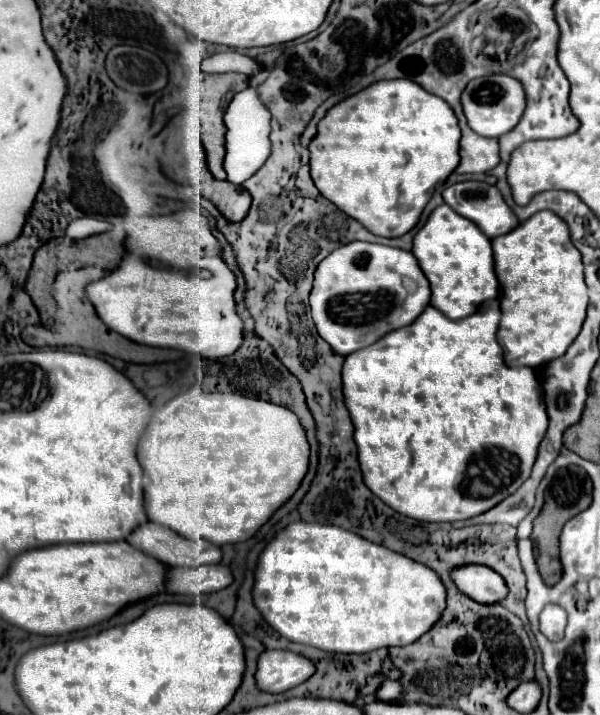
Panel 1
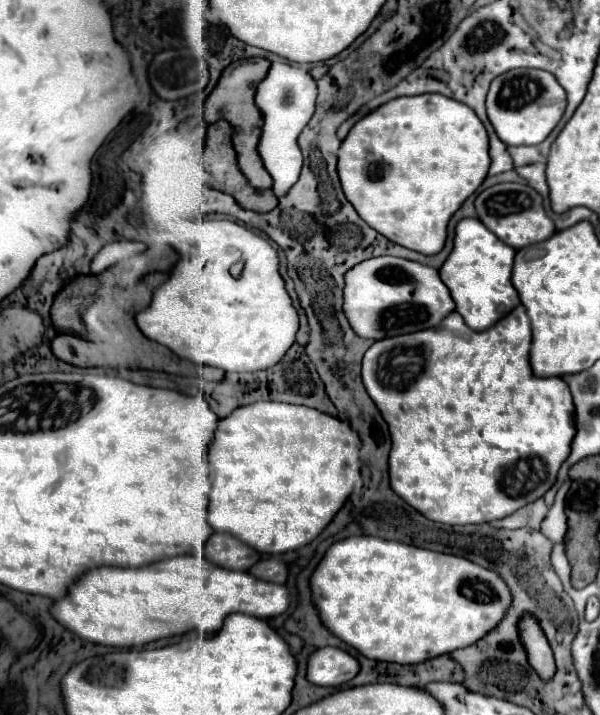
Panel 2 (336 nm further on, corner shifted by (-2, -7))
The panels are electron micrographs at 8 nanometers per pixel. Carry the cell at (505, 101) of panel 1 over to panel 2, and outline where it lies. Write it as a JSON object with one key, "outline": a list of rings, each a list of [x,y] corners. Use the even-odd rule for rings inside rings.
{"outline":[[[517,68],[497,76],[491,82],[485,110],[499,140],[507,146],[539,144],[549,136],[565,112],[565,90],[557,84],[555,76],[545,70]]]}

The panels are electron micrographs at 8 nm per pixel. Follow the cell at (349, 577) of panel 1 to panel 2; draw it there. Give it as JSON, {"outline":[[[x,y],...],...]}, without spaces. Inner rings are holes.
{"outline":[[[351,536],[331,544],[313,570],[309,588],[319,620],[333,636],[353,646],[365,658],[397,664],[417,664],[473,644],[489,628],[497,626],[511,602],[505,582],[487,568],[459,556],[437,554],[373,536]]]}

